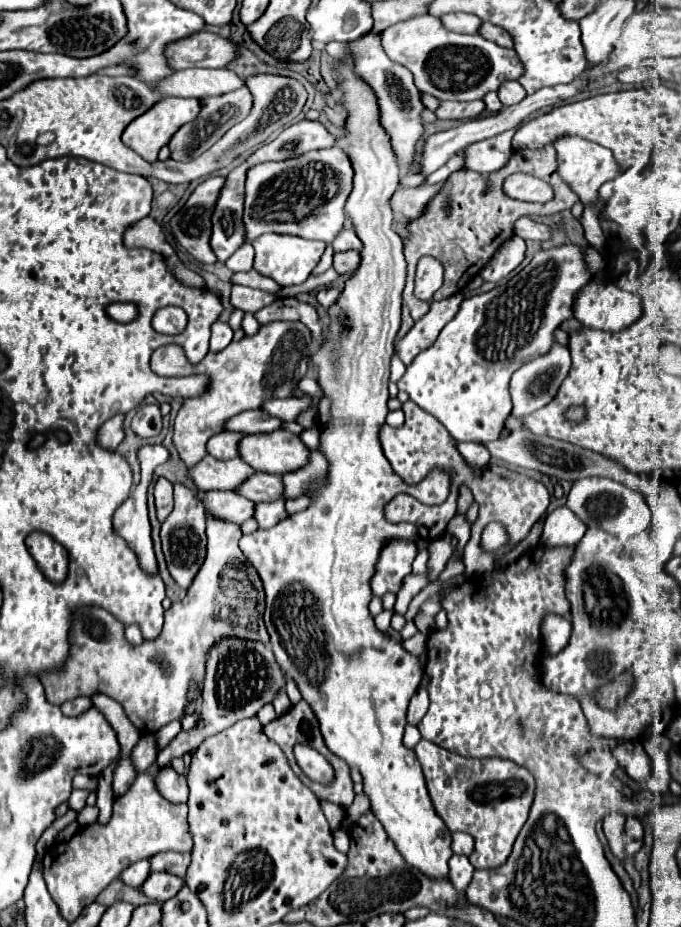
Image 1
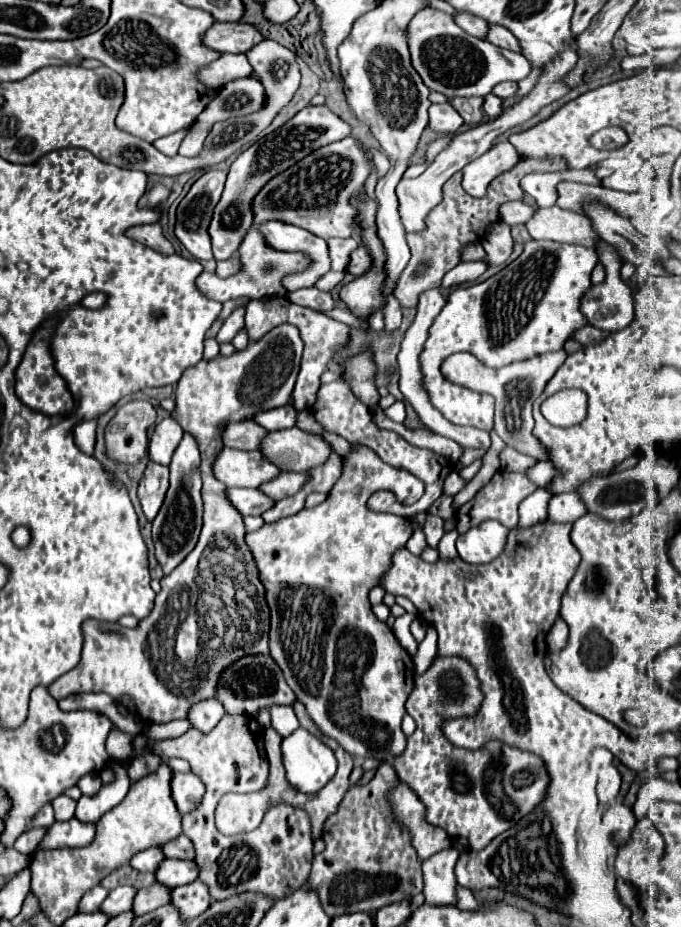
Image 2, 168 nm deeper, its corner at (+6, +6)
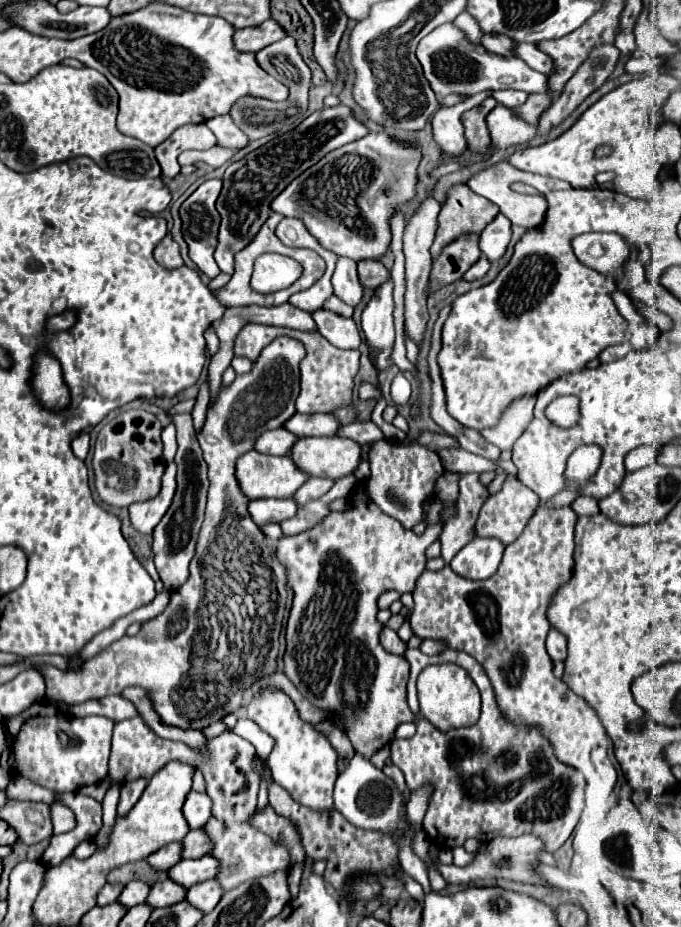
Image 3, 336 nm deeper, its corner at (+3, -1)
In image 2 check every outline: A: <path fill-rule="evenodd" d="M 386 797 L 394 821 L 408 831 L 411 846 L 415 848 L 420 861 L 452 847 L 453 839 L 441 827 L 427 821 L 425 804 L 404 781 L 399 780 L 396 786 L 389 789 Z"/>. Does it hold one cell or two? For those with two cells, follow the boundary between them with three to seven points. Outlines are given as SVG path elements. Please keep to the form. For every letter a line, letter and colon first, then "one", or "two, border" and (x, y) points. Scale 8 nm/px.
A: one

